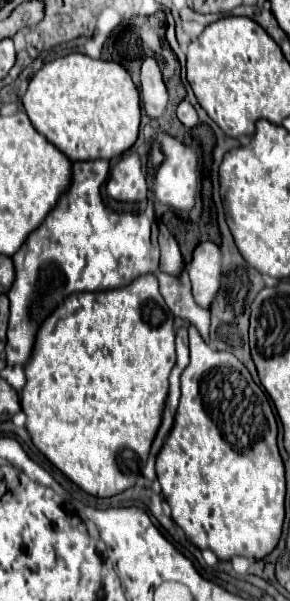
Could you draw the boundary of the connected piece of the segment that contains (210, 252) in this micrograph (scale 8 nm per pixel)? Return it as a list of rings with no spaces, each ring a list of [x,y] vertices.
[[[200,242],[188,264],[192,294],[200,306],[210,308],[214,294],[220,286],[220,250],[212,242]]]

